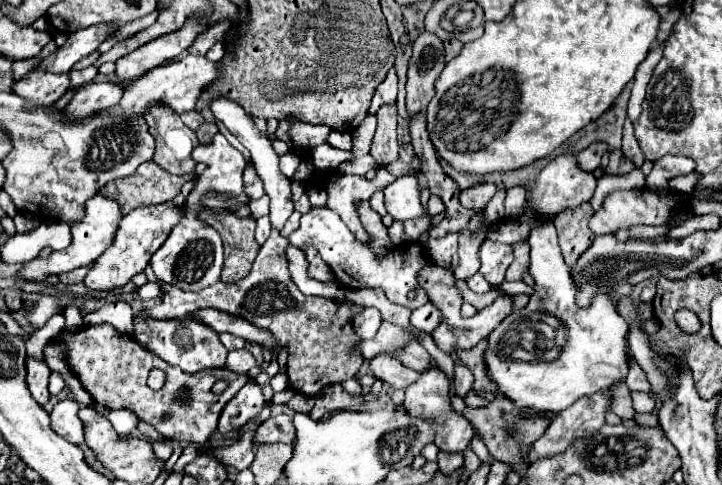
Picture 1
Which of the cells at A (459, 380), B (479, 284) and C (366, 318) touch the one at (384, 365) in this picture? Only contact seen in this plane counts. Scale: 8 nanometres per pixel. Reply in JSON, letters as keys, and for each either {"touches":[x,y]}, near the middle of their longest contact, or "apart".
{"A":"apart","B":"apart","C":"apart"}

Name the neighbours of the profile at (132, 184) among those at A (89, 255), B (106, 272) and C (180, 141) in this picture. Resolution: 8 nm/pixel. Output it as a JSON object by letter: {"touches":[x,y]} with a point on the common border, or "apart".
{"A":{"touches":[115,199]},"B":{"touches":[143,205]},"C":{"touches":[167,170]}}

